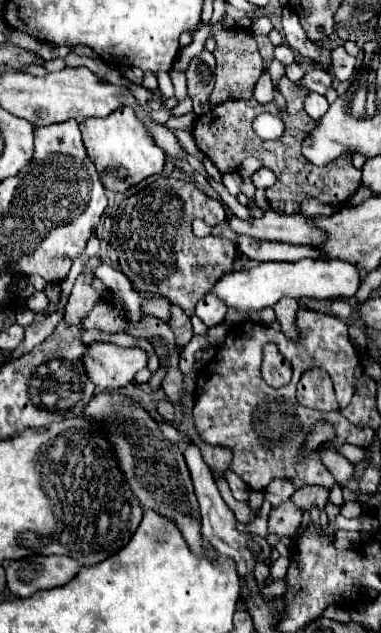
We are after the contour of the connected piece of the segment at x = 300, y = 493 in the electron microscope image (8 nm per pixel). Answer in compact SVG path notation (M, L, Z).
M303 485L293 493L293 503L297 503L297 507L303 507L301 511L311 509L313 505L317 505L319 509L323 509L325 501L329 497L329 491L321 485Z

